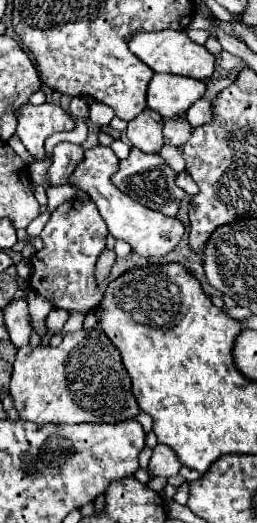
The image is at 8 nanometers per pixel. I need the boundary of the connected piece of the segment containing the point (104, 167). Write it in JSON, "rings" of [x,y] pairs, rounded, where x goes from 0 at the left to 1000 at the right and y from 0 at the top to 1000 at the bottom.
{"rings":[[[377,277],[362,285],[331,289],[323,308],[292,319],[284,335],[268,338],[268,354],[284,354],[292,361],[323,365],[346,373],[346,380],[377,392],[393,415],[409,419],[424,446],[447,457],[479,457],[494,461],[525,484],[556,488],[556,491],[588,491],[588,488],[642,488],[658,484],[712,453],[712,426],[689,415],[642,415],[611,403],[588,403],[572,396],[556,396],[549,388],[525,388],[502,373],[486,373],[479,365],[463,365],[440,350],[432,338],[463,327],[463,304],[455,296],[432,289],[432,281],[401,281]]]}

